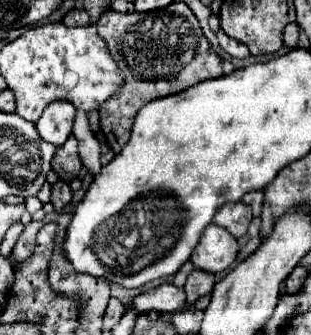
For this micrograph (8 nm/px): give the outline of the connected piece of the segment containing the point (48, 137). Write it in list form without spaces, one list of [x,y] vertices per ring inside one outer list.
[[[53,101],[43,111],[41,119],[35,123],[37,131],[43,141],[53,145],[63,145],[73,131],[75,119],[75,105],[69,101]]]

